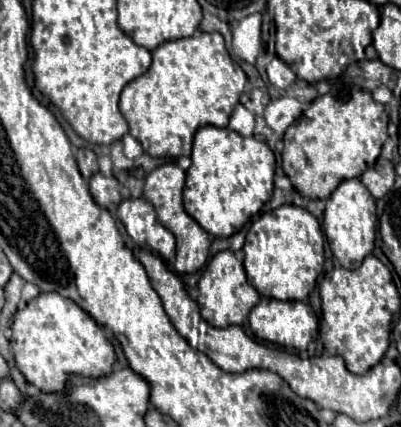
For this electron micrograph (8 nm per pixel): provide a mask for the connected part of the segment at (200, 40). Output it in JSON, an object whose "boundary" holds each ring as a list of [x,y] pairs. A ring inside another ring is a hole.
{"boundary":[[[196,30],[187,39],[167,41],[151,51],[153,63],[147,73],[133,79],[125,85],[121,91],[119,109],[129,123],[129,133],[143,145],[145,153],[151,157],[189,157],[191,155],[191,143],[195,131],[203,125],[215,125],[215,127],[227,127],[233,107],[239,103],[239,97],[245,89],[247,75],[243,69],[231,59],[231,55],[225,49],[223,35],[221,33],[209,33]]]}

